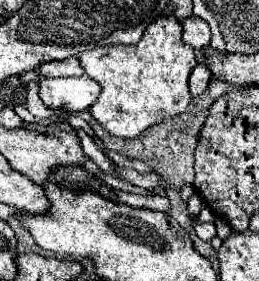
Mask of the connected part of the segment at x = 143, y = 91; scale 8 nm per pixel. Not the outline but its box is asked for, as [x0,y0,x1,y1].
[79,16,197,138]

